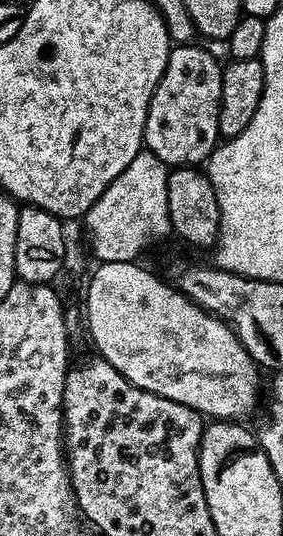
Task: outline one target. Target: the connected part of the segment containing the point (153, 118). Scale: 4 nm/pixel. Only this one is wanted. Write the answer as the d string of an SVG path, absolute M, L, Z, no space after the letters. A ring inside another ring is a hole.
M198 43L181 44L172 47L169 54L169 62L165 66L165 74L161 78L161 82L156 86L153 98L149 102L149 110L145 118L145 130L143 131L143 142L146 151L157 154L157 158L161 158L161 162L165 162L168 166L199 166L210 157L220 143L219 134L219 107L221 106L221 86L223 85L223 68L218 64L209 53L203 48L198 48Z

